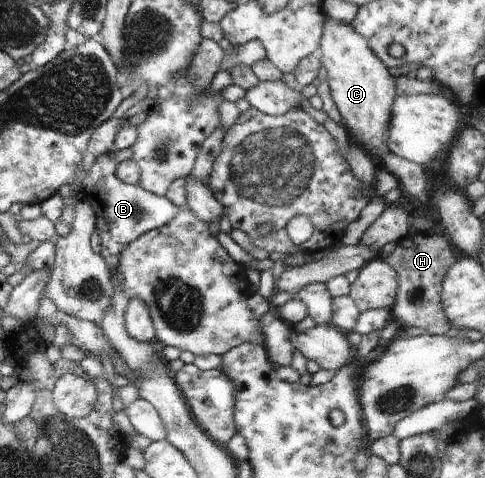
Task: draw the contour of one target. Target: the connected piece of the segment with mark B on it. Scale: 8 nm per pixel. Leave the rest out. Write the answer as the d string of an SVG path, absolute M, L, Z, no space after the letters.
M109 154L103 156L92 165L79 188L79 193L80 197L91 205L95 214L95 231L102 242L99 255L107 267L114 271L118 266L121 250L127 244L152 229L167 225L184 207L177 207L165 196L145 191L139 184L124 184L115 175L117 163L110 159L111 157Z

